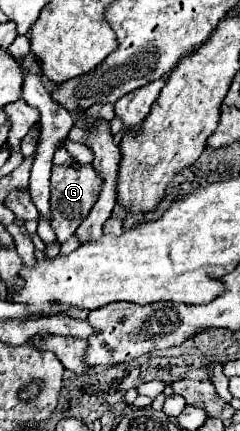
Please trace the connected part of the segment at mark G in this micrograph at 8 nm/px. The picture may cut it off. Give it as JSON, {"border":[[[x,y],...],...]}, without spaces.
{"border":[[[93,165],[53,167],[53,173],[51,173],[51,201],[49,201],[51,215],[53,215],[51,227],[53,227],[53,231],[55,231],[55,235],[61,243],[65,243],[77,231],[77,227],[85,221],[93,203],[97,201],[99,189],[101,189],[101,177],[93,169]]]}

